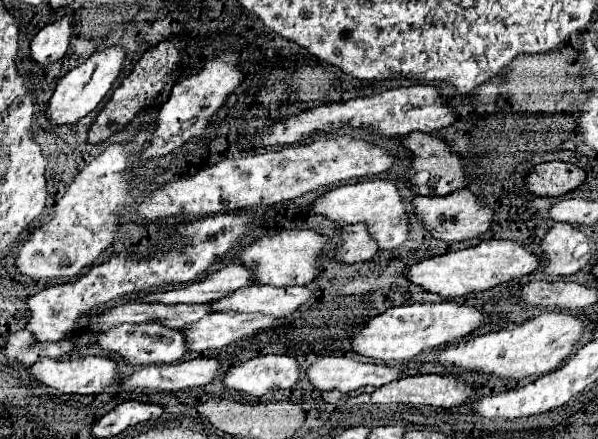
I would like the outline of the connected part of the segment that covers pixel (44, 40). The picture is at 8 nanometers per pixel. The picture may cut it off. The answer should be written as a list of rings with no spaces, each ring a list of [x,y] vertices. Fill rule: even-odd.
[[[68,16],[44,26],[30,42],[30,60],[40,66],[60,60],[66,54],[72,30],[74,24]]]

